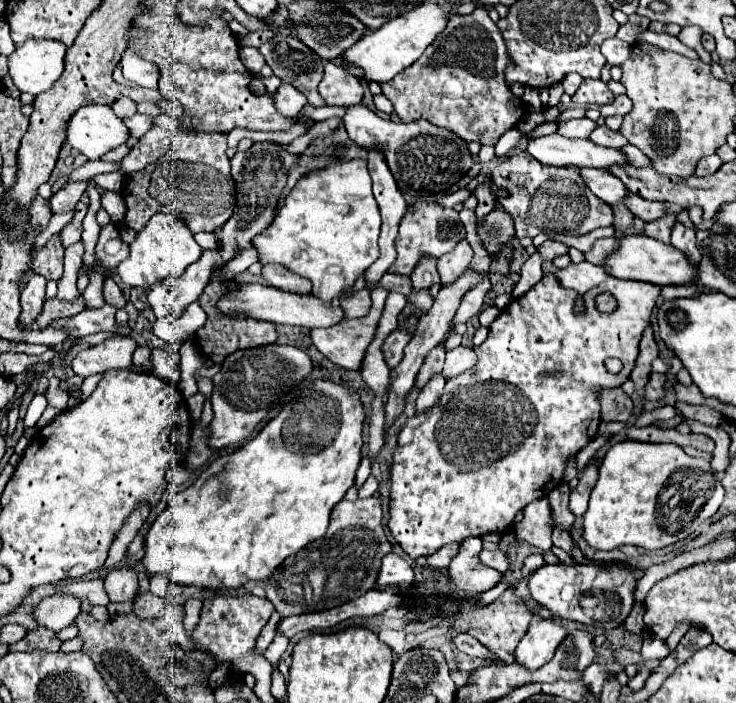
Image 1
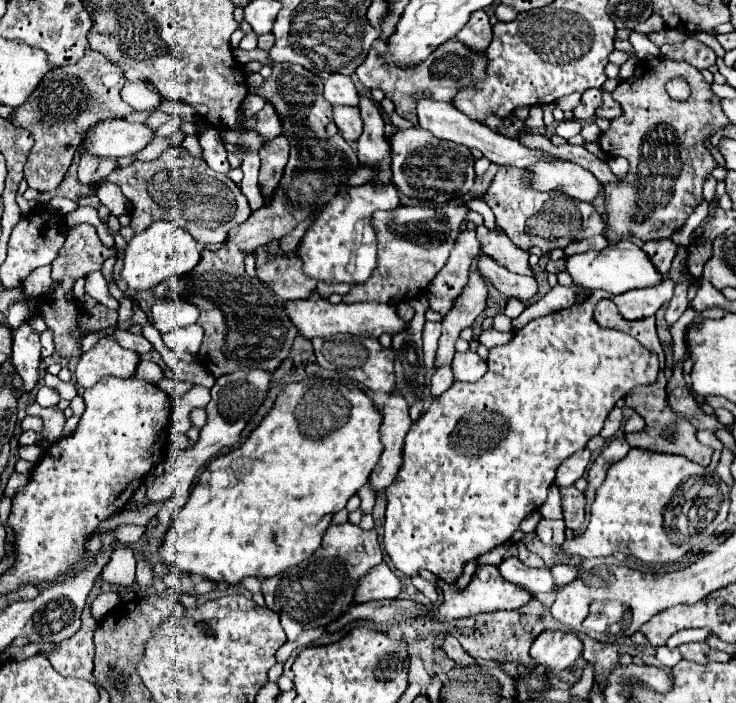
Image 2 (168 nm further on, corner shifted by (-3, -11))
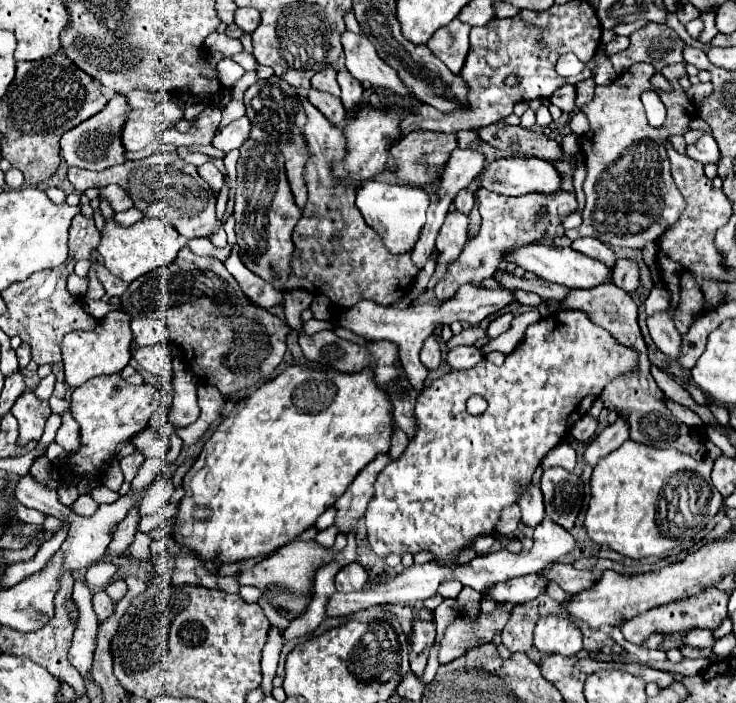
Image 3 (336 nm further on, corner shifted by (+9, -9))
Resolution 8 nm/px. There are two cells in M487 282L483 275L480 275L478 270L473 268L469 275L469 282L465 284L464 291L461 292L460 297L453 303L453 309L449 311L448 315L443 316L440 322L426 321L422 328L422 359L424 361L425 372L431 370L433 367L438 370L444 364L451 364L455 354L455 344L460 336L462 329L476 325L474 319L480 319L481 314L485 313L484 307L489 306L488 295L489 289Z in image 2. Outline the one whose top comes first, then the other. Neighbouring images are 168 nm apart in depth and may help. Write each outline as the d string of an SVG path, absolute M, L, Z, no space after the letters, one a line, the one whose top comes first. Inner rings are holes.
M473 268L469 275L469 282L465 284L464 291L453 303L453 309L448 315L443 316L442 335L438 343L438 351L434 366L436 370L444 364L451 364L455 354L455 344L460 336L462 329L476 325L474 319L480 319L481 314L485 313L484 307L489 306L489 289L483 275Z
M426 321L422 328L422 359L424 361L425 372L431 370L436 359L438 343L442 333L442 323Z

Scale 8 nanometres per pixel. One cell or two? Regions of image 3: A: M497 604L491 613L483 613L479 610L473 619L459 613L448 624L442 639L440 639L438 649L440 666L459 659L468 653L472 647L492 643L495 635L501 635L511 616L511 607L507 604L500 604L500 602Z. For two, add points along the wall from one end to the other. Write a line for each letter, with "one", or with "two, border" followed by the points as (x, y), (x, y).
A: one

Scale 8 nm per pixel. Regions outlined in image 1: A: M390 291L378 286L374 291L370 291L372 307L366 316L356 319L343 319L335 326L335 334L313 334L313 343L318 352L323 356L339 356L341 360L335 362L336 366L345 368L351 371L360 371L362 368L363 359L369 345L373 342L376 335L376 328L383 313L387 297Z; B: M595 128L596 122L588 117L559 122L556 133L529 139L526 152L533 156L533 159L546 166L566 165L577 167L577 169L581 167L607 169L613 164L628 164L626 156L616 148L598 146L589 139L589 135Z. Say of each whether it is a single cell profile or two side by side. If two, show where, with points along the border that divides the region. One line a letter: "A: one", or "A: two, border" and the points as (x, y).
A: one
B: two, border (556, 133), (572, 138), (588, 139)

